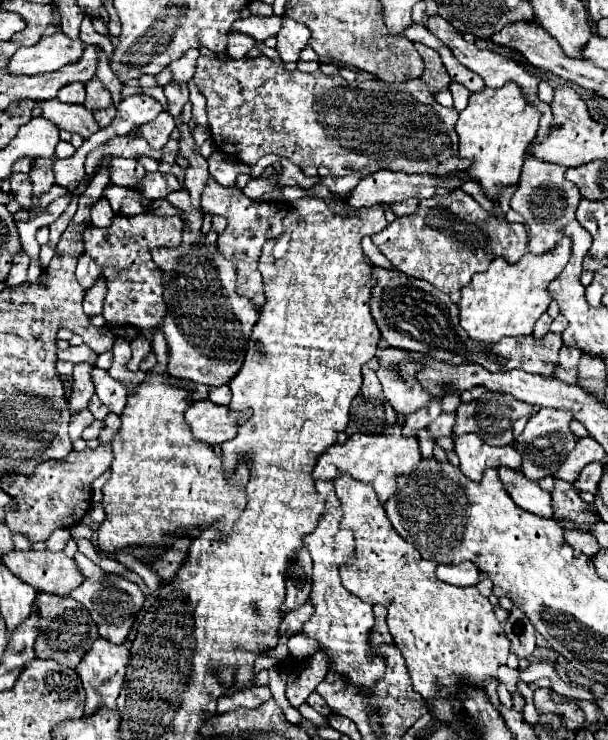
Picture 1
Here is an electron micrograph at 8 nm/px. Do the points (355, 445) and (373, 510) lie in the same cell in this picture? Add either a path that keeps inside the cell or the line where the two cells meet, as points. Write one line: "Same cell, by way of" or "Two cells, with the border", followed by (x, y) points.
Two cells, with the border (333, 481), (341, 473), (349, 474), (349, 477), (355, 478), (357, 481), (372, 485), (380, 502), (383, 503)

